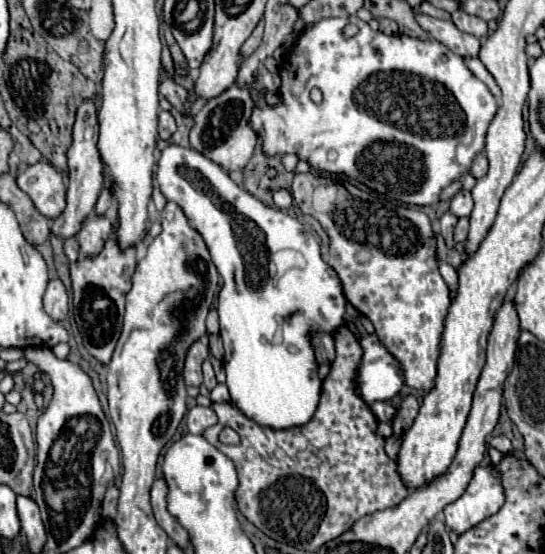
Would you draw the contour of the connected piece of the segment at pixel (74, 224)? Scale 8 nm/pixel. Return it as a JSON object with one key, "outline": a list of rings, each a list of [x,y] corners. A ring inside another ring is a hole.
{"outline":[[[100,89],[94,99],[84,99],[76,111],[76,121],[72,129],[72,145],[68,149],[68,193],[66,209],[52,221],[52,233],[66,239],[80,231],[80,225],[86,217],[94,213],[96,199],[104,183],[104,163],[98,153],[98,109],[100,109]]]}

